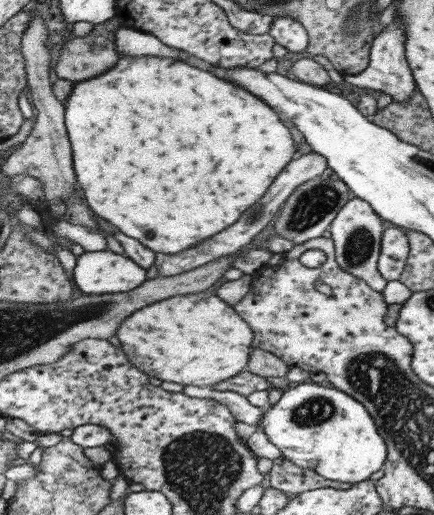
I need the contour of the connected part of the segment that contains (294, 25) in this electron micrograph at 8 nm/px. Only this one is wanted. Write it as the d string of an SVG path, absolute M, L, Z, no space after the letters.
M277 17L273 19L270 35L275 42L288 51L301 53L307 45L305 26L294 17Z

